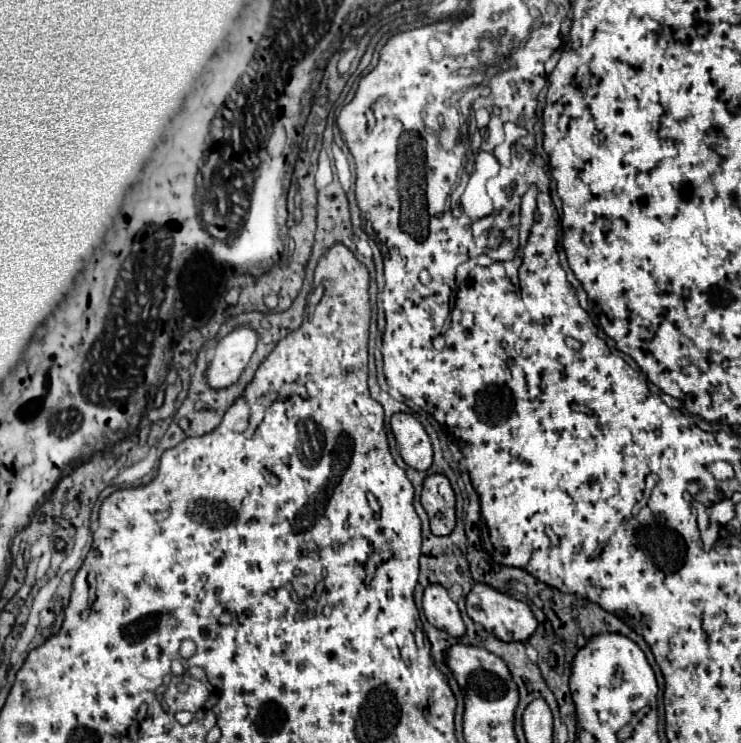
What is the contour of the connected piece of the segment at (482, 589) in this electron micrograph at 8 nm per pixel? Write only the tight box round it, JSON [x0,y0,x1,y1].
[467,584,537,642]

